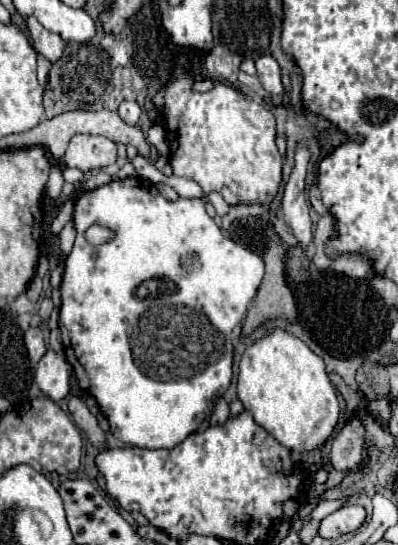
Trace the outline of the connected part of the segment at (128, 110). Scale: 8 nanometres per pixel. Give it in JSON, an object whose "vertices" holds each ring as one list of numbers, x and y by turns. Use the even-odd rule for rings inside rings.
{"vertices":[[124,101,124,103,120,103,120,107,118,107,118,115,122,117,122,121,124,123,128,123,128,125,136,125,138,123,138,119,140,119,140,107,138,107,138,103,136,101]]}

